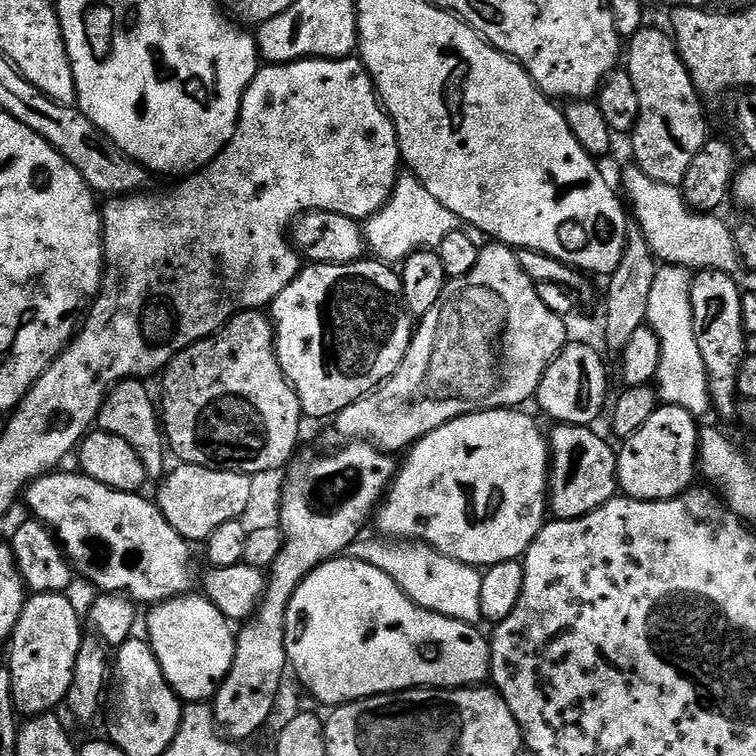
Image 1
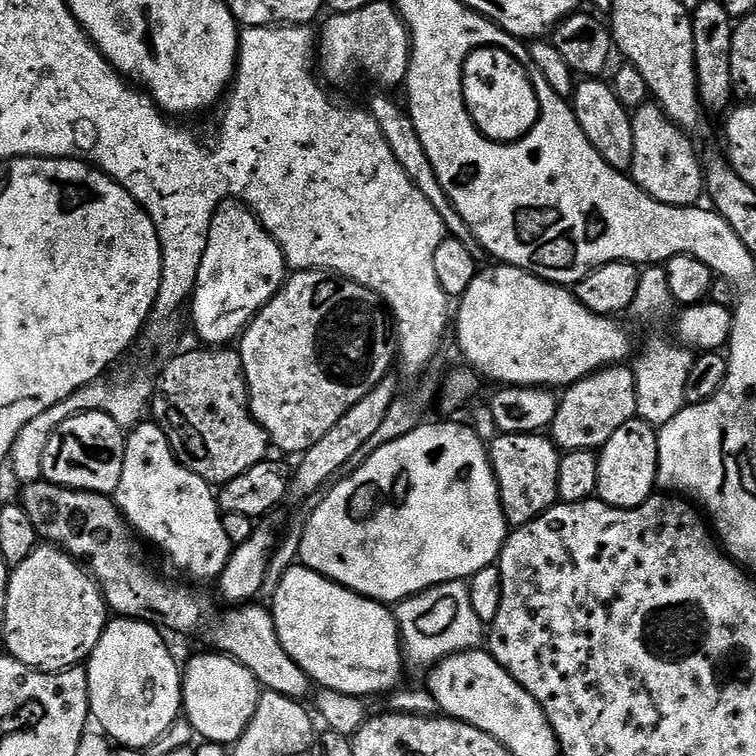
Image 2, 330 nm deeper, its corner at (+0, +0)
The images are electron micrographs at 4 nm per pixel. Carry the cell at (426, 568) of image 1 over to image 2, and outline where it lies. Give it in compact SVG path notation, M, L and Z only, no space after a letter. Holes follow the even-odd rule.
M455 580L427 588L416 596L395 605L396 625L400 627L404 659L416 668L431 669L456 652L476 650L485 643L486 626L470 606L470 594L465 581Z

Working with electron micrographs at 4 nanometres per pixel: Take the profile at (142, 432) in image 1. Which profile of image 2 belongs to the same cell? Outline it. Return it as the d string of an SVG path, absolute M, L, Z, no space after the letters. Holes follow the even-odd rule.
M141 422L127 433L124 442L124 461L122 462L122 478L118 482L114 493L116 507L120 510L120 515L128 522L129 528L137 537L149 540L152 544L157 544L164 551L164 556L181 572L184 576L189 576L192 580L212 580L215 581L226 566L226 562L230 558L234 545L230 542L230 538L226 538L226 529L222 526L222 513L220 510L220 502L217 493L214 491L213 485L207 480L202 479L198 474L194 474L182 461L172 452L170 442L166 438L166 434L154 422Z

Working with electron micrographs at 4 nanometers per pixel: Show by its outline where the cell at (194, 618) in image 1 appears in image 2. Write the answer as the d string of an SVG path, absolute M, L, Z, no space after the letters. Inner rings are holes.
M223 654L196 656L182 672L183 715L192 724L193 733L209 744L235 745L238 738L250 726L254 710L262 691L259 682L246 666Z

